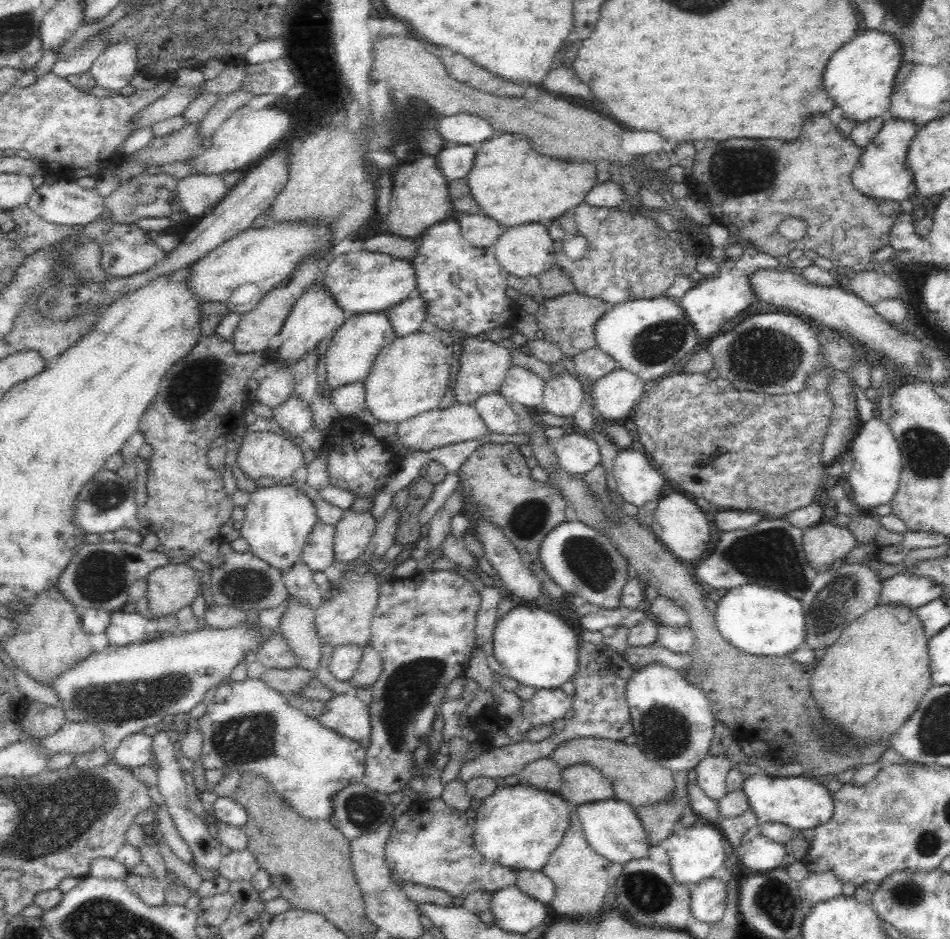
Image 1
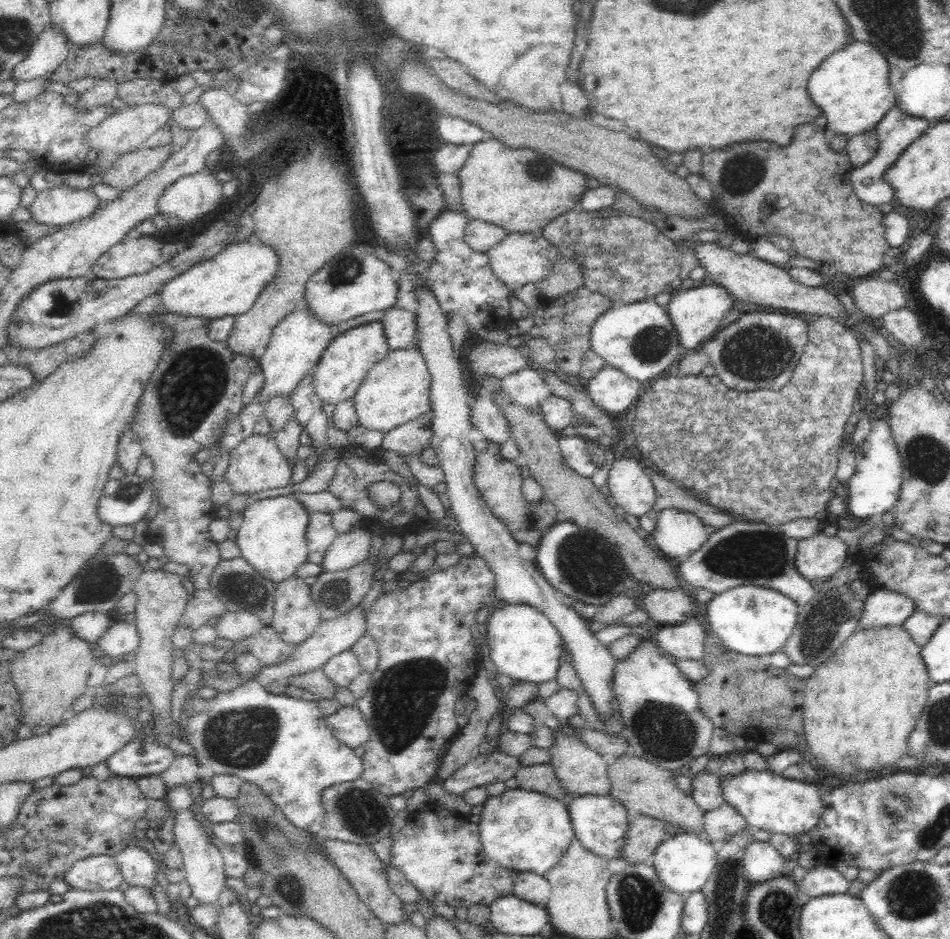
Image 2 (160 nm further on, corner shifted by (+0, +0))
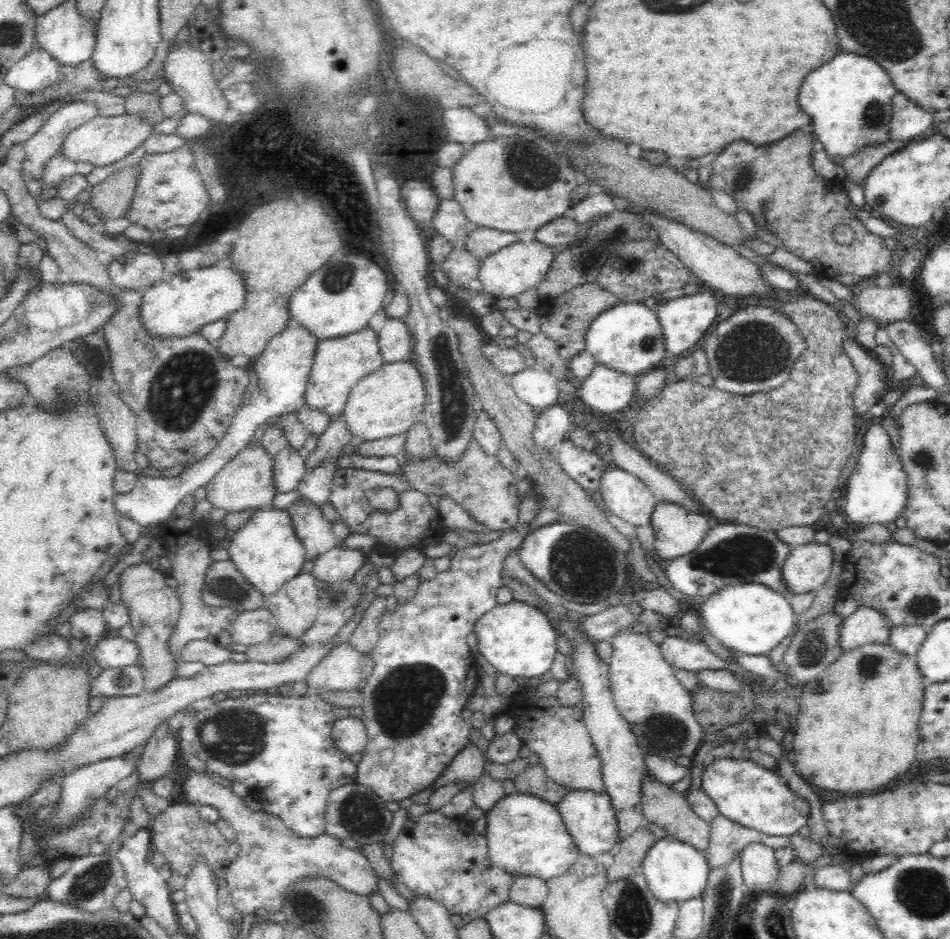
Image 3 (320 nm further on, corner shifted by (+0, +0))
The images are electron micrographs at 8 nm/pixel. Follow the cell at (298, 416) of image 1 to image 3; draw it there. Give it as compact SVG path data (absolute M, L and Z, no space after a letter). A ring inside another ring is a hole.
M288 446L281 450L273 460L272 482L276 494L297 490L306 472L305 455Z

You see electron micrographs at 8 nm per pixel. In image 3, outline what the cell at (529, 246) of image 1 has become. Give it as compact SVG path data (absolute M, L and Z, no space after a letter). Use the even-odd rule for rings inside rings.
M532 239L526 242L518 240L506 248L498 250L482 260L483 263L478 272L482 289L496 300L516 298L521 292L536 287L542 282L558 249L562 250L562 246L547 247L536 239Z

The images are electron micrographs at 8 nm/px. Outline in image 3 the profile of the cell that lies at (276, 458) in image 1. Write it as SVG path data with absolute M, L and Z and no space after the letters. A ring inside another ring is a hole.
M256 441L256 446L250 446L240 451L204 486L206 500L210 502L212 508L222 509L226 511L226 514L241 511L252 512L268 507L276 495L272 482L272 470L272 457L268 453L264 453L260 443Z

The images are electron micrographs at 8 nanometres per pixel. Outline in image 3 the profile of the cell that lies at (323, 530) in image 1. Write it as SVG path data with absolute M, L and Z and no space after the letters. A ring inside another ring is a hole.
M298 498L284 511L290 517L296 537L304 545L307 560L316 557L336 547L338 540L332 533L333 524L324 518L322 511L308 499Z

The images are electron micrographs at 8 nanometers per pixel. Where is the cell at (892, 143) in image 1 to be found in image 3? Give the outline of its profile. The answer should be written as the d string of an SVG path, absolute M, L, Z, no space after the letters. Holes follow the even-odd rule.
M900 91L893 97L893 116L890 128L891 140L910 140L931 130L934 116L924 111L918 103L910 101Z

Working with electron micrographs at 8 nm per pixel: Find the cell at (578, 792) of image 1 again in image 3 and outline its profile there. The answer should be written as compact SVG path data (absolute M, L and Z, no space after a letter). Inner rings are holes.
M517 692L510 697L510 704L506 711L499 714L508 714L514 722L511 726L511 734L520 739L521 748L528 750L532 761L542 765L546 774L556 784L565 786L569 790L604 792L604 781L601 780L600 774L600 757L596 755L591 736L583 722L583 710L560 704L557 695L540 696Z

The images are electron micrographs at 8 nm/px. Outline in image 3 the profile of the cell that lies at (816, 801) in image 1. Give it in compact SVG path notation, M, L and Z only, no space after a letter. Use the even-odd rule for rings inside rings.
M731 756L709 760L704 766L700 789L714 801L720 815L765 836L790 836L797 833L810 816L810 803L797 797L776 770L767 769L756 761Z

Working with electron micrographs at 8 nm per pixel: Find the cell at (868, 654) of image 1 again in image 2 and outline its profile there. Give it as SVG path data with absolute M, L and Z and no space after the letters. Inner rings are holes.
M902 625L853 633L840 650L817 666L806 679L803 735L814 759L813 766L837 778L896 766L896 762L909 755L908 739L922 716L930 685L921 647L912 641Z

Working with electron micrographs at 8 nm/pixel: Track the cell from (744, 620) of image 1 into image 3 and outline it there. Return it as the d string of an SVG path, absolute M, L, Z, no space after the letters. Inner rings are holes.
M759 583L724 586L700 606L706 631L726 648L738 654L766 654L792 635L796 616L788 595Z

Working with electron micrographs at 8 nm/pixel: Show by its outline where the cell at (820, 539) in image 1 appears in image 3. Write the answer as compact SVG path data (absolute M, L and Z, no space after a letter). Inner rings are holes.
M812 540L808 544L791 547L781 569L787 595L818 591L829 579L832 562L834 558L828 543L816 544Z

